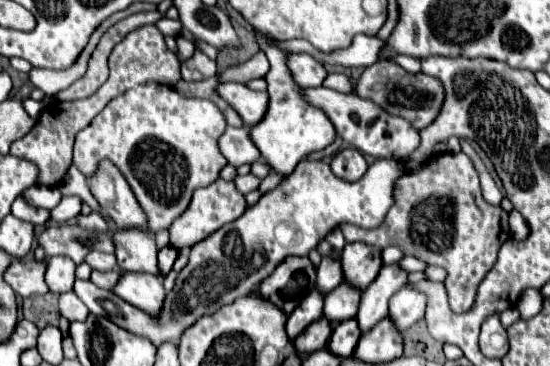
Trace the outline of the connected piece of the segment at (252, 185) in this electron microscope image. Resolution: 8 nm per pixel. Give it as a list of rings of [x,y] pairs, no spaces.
[[[252,173],[242,175],[242,177],[236,177],[236,187],[238,187],[238,191],[244,193],[244,195],[250,193],[250,191],[256,191],[256,189],[260,187],[260,183],[262,183],[262,179],[256,177],[256,175],[252,175]]]

